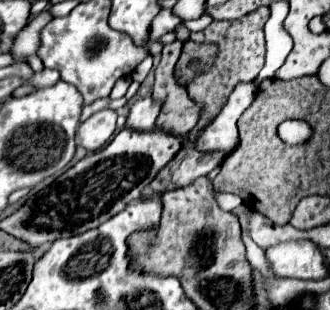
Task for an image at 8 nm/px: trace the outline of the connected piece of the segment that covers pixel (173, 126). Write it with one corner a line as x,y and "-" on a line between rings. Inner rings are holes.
180,23
174,30
176,38
174,42
164,45
162,49
162,60
158,64
158,68
155,70
155,79
153,85
152,96
162,100
162,110
160,110
160,116
158,116
158,122
156,126
162,128
162,130
170,130
170,134
188,134
198,121
200,120
200,112
202,108
186,94
186,88
182,84
178,84
174,77
174,68
180,57
183,47
182,42
189,40
190,31
185,27
184,23
-
180,40
180,41
179,41
-
182,41
182,42
181,42

